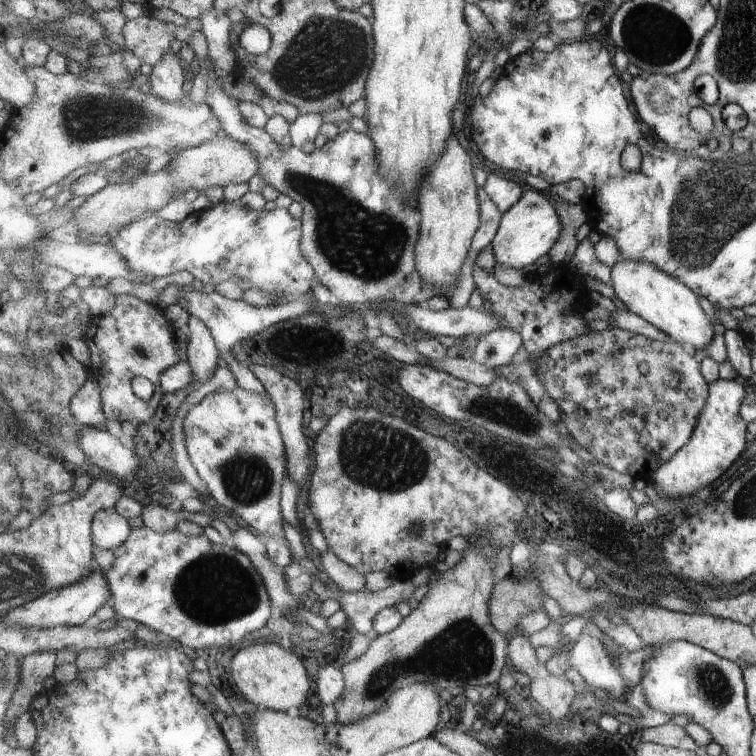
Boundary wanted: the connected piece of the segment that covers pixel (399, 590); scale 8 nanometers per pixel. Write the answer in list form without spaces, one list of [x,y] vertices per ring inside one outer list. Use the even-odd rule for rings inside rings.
[[[318,579],[311,590],[319,599],[336,600],[340,608],[348,614],[349,622],[354,628],[369,639],[374,639],[376,636],[375,633],[371,633],[376,612],[387,606],[393,606],[395,603],[407,601],[411,596],[420,595],[415,586],[409,584],[409,581],[400,579],[394,580],[387,589],[375,592],[361,592],[361,590],[347,592],[332,579],[326,584]]]

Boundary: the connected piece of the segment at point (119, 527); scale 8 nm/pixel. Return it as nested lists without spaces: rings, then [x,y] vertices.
[[[108,508],[95,515],[92,531],[93,542],[105,550],[121,546],[131,536],[132,528],[115,508]]]

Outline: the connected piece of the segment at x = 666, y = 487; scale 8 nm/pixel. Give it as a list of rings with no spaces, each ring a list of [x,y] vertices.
[[[718,379],[709,383],[709,396],[703,414],[699,416],[699,424],[691,441],[665,464],[661,465],[645,483],[655,488],[661,497],[682,499],[691,497],[697,490],[708,487],[715,482],[730,466],[735,464],[748,445],[751,437],[747,430],[747,422],[743,420],[741,410],[749,390],[733,379]]]

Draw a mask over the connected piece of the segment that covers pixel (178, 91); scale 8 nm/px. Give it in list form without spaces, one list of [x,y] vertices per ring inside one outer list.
[[[172,51],[165,55],[165,58],[152,68],[150,74],[151,91],[165,100],[181,100],[183,98],[183,82],[186,74],[183,71],[185,65],[180,56]]]

